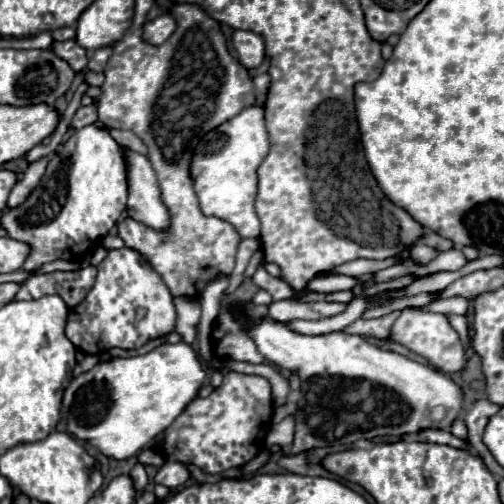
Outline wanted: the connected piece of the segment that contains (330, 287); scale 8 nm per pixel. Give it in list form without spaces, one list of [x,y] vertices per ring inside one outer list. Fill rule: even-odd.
[[[330,274],[330,276],[318,276],[314,278],[314,282],[310,282],[310,286],[306,288],[306,292],[334,292],[334,290],[352,290],[354,286],[358,286],[360,280],[354,276],[342,276],[342,274]]]

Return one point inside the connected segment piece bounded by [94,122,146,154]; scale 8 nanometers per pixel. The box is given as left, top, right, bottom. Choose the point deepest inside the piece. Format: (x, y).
(123, 137)

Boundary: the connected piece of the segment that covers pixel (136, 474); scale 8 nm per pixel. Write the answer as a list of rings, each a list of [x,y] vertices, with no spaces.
[[[137,463],[129,474],[134,480],[134,487],[136,488],[136,491],[143,490],[148,484],[148,476],[144,465]]]

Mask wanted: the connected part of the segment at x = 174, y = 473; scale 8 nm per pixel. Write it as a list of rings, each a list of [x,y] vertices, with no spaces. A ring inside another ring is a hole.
[[[166,462],[158,474],[156,474],[156,484],[164,484],[168,488],[178,488],[190,478],[190,472],[182,462]]]

